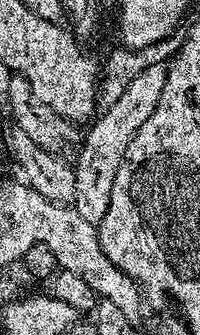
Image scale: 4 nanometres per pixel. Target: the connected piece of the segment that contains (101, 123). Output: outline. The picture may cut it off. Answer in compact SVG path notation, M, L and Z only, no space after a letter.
M165 64L150 65L150 69L142 69L134 81L126 88L126 93L114 101L114 105L103 108L95 116L88 135L83 136L74 159L76 176L74 177L73 204L86 221L100 224L102 217L106 217L106 209L110 209L110 191L114 189L114 177L118 177L118 169L126 157L126 149L130 149L130 141L146 125L150 113L158 109L158 97L162 97L162 89L166 89L168 68Z

